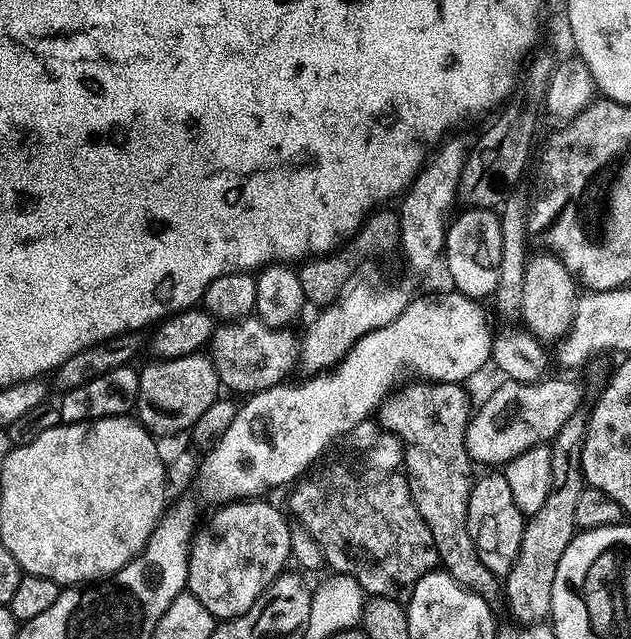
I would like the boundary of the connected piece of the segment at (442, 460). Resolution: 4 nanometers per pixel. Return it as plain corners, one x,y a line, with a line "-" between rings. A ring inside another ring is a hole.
415,379
412,385
407,385
404,389
396,388
383,402
381,413
384,413
384,417
381,425
386,432
398,437
405,446
405,476
411,498
421,519
425,519
425,527
429,527
429,535
433,535
442,572
450,575
472,593
491,599
494,598
496,574
491,573
485,563
481,563
481,555
477,555
477,547
473,547
473,539
467,530
469,495
473,484
473,462
467,453
467,423
473,416
473,404
471,405
463,388
462,384
453,381

